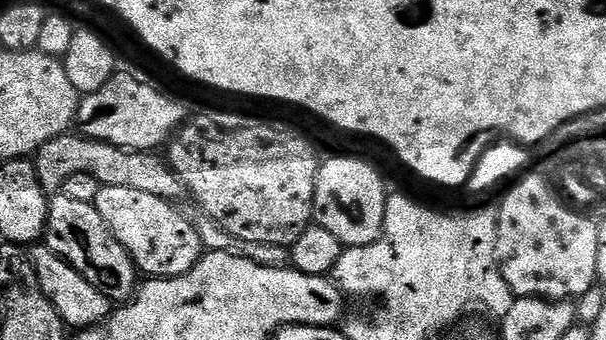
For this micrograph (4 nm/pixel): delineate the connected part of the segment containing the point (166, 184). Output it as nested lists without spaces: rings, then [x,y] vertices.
[[[68,132],[49,140],[34,155],[33,163],[41,188],[48,196],[60,193],[65,180],[78,174],[93,176],[100,186],[133,188],[136,192],[149,192],[149,196],[168,200],[179,200],[175,198],[184,197],[185,194],[181,180],[158,153],[123,150],[120,146],[86,138],[78,132]]]

